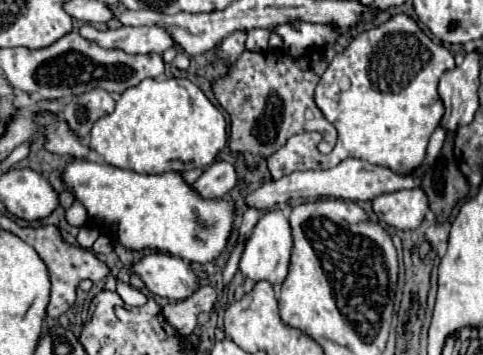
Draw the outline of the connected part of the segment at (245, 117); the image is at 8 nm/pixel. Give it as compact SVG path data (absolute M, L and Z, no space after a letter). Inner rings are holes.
M245 51L229 75L213 85L215 97L231 115L231 149L243 153L249 167L255 167L261 157L267 159L295 133L325 133L327 127L333 127L313 101L313 91L325 69L327 59L321 51L297 61L283 51ZM241 145L247 151L241 151Z

